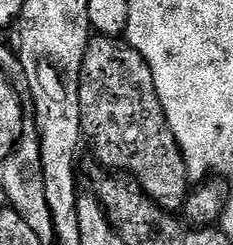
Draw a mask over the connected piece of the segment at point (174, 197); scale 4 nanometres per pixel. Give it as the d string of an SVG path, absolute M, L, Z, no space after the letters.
M99 34L91 38L84 53L84 65L80 69L80 117L83 136L114 170L111 172L133 177L146 196L159 203L165 211L178 213L185 208L188 188L192 183L186 171L186 162L172 129L166 123L164 105L160 105L156 81L152 81L152 69L148 69L148 61L144 61L144 57L140 57L140 53L125 38Z

